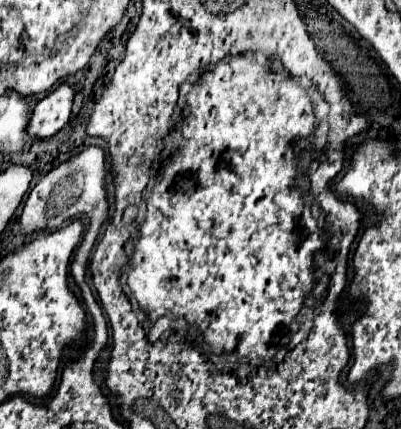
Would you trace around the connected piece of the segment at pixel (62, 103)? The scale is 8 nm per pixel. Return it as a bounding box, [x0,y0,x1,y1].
[27,84,73,140]

